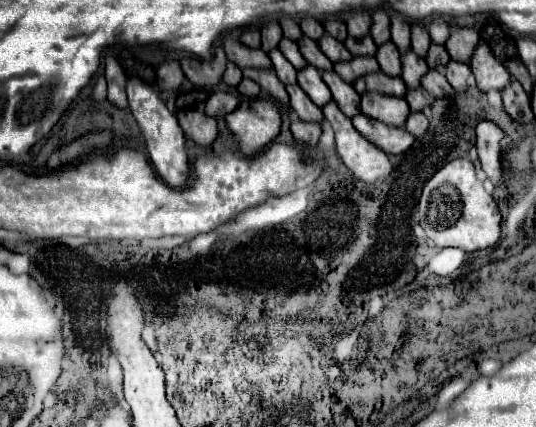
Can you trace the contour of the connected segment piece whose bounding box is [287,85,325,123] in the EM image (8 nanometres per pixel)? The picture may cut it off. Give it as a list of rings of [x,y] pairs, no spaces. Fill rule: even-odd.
[[[289,85],[287,93],[291,97],[291,107],[293,111],[299,115],[301,121],[315,121],[315,123],[323,123],[323,113],[317,105],[313,105],[313,101],[305,95],[305,91],[299,85]]]

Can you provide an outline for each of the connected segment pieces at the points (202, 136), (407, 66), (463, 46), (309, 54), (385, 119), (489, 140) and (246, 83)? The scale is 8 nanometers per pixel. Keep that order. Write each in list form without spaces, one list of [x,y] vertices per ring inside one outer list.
[[[181,111],[179,113],[179,125],[185,133],[185,137],[193,139],[197,145],[211,145],[217,137],[217,123],[213,117],[207,117],[201,111]]]
[[[413,51],[403,53],[401,55],[401,63],[403,63],[403,75],[401,75],[401,79],[405,81],[405,85],[409,89],[417,89],[421,85],[421,77],[429,71],[427,63],[421,57],[413,55]]]
[[[457,29],[447,39],[445,49],[447,49],[447,53],[451,55],[453,61],[469,63],[471,55],[473,55],[473,51],[477,47],[477,41],[479,41],[477,31],[473,31],[473,29]]]
[[[303,35],[297,41],[297,45],[299,45],[299,51],[309,65],[317,67],[319,71],[333,71],[333,63],[329,63],[329,59],[325,59],[325,55],[321,55],[321,49],[317,47],[317,43],[313,43],[313,39]]]
[[[365,93],[361,99],[361,113],[369,119],[381,121],[389,127],[403,127],[409,117],[409,105],[405,99],[387,97],[381,93]]]
[[[481,121],[477,125],[477,153],[479,153],[479,161],[481,167],[485,171],[485,175],[489,177],[489,181],[497,187],[501,185],[501,175],[503,175],[503,167],[501,167],[501,141],[503,141],[505,133],[491,121]]]
[[[243,79],[243,81],[239,83],[237,91],[239,91],[245,99],[257,99],[259,93],[261,93],[261,89],[257,87],[257,83],[253,83],[251,79]]]

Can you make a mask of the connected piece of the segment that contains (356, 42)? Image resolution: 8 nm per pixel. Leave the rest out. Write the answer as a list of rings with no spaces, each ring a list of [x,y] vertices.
[[[367,35],[367,37],[363,37],[363,39],[353,39],[353,37],[347,37],[347,41],[345,41],[345,47],[349,49],[349,53],[353,55],[353,57],[363,57],[363,55],[371,55],[371,57],[375,57],[375,53],[377,53],[377,45],[373,43],[373,39]]]

